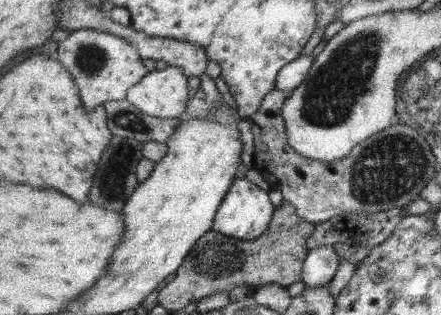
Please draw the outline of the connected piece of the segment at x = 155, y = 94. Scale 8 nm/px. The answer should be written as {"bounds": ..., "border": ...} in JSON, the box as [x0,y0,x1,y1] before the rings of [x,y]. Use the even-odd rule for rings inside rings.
{"bounds":[128,66,191,118],"border":[[[179,66],[150,71],[130,91],[128,99],[151,116],[157,118],[187,117],[191,100],[189,77]]]}

